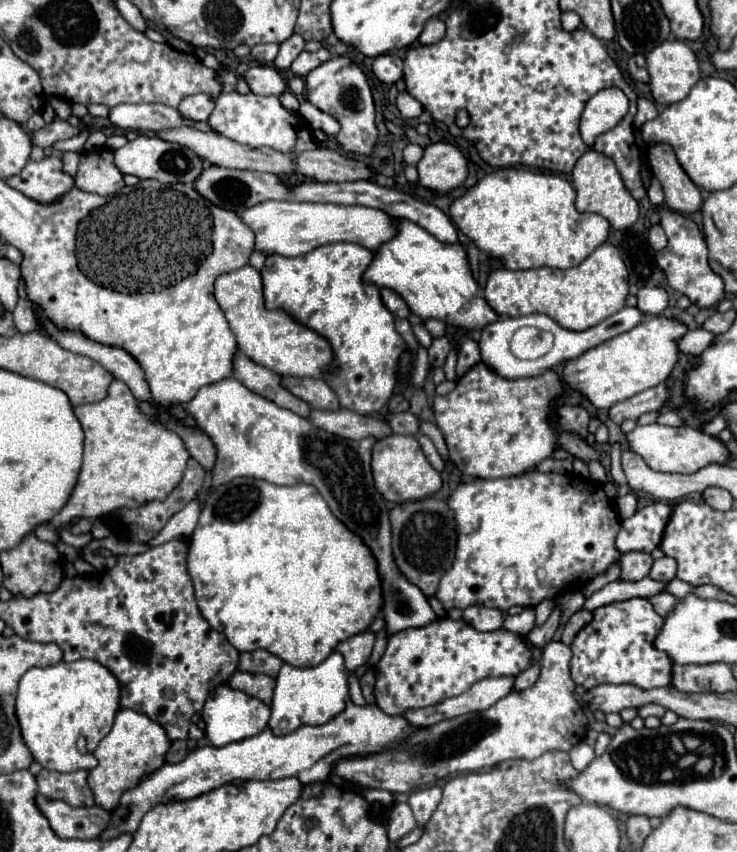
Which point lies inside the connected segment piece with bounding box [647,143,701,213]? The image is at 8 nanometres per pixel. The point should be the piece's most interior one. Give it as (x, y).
(681, 194)

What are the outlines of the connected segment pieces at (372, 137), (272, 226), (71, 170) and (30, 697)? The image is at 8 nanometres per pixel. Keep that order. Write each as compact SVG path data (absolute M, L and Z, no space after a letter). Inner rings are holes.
M333 57L321 67L313 69L307 79L307 101L313 103L317 109L323 113L333 115L341 123L341 131L337 133L339 145L355 155L371 155L371 149L377 141L377 127L375 127L375 105L373 105L373 95L369 89L369 83L359 69L349 57Z
M265 201L257 207L243 211L241 219L253 229L257 241L255 249L267 255L277 253L283 257L297 257L313 251L315 247L351 241L377 251L385 239L393 239L393 217L381 209L363 205L335 205L335 203L297 203L297 201Z
M65 153L63 155L63 171L71 177L77 175L77 163L79 163L79 153Z
M79 659L73 663L61 661L51 667L33 667L19 681L17 693L17 719L21 725L23 741L45 769L71 773L79 769L97 767L93 757L99 741L111 731L115 715L119 713L121 693L117 677L101 667L95 659ZM85 737L87 749L83 753L81 739Z

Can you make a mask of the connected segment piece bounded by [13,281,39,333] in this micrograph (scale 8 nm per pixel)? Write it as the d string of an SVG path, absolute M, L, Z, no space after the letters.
M23 281L19 283L19 303L17 303L15 311L13 311L13 321L15 321L15 327L17 327L21 333L39 331L37 315L35 315L35 311L31 309L31 301L29 301L27 295L25 295L25 283L23 283Z

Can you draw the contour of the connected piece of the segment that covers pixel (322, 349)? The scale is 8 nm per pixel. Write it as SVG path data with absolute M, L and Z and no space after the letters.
M245 265L237 271L219 275L215 281L215 299L237 339L237 347L253 363L275 371L281 377L323 379L333 367L333 347L317 331L301 325L283 309L267 309L263 299L261 275L255 267Z

